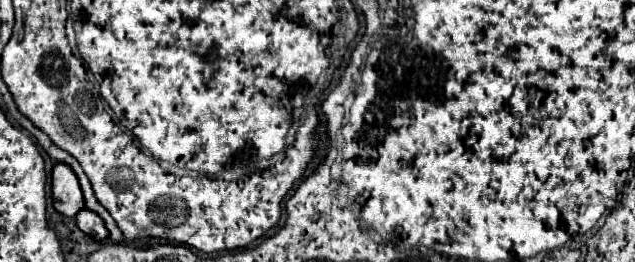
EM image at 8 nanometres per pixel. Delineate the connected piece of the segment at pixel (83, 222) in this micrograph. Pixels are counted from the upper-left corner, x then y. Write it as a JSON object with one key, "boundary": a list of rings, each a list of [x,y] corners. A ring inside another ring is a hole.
{"boundary":[[[83,208],[83,212],[79,210],[79,214],[75,216],[75,220],[77,220],[77,226],[79,226],[85,234],[93,236],[95,240],[103,240],[103,238],[109,236],[103,220],[101,220],[99,214],[95,214],[93,210],[87,210],[87,208]]]}

